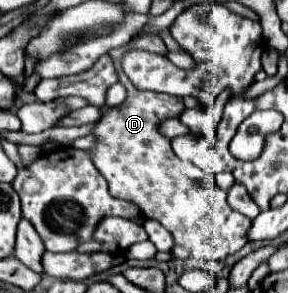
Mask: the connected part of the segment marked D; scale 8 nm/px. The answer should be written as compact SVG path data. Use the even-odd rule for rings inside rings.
M143 34L139 38L133 38L129 44L121 46L121 48L109 50L109 56L113 58L117 74L119 74L119 82L127 90L127 98L121 106L109 108L103 114L101 124L95 126L93 136L99 142L95 142L89 148L93 164L103 174L103 178L109 182L109 190L115 198L133 202L147 218L153 218L159 224L163 224L171 232L175 244L187 246L191 250L193 258L223 260L229 254L235 254L237 250L241 250L245 246L245 242L247 242L245 234L251 226L251 220L247 216L229 208L227 192L217 186L216 174L205 172L205 166L209 164L209 160L213 156L205 154L205 139L216 137L217 125L231 94L229 90L224 90L217 97L215 104L208 110L205 109L205 134L194 136L189 131L189 134L185 136L169 140L167 136L163 136L159 132L159 122L163 122L165 118L179 118L185 110L183 100L177 96L171 96L171 94L159 94L159 92L135 88L121 68L121 56L129 48L141 48L141 50L149 50L149 52L155 52L161 56L167 54L163 40L153 34ZM177 156L180 160L185 160L187 178L179 172ZM193 181L201 185L202 182L206 184L203 184L203 188L199 188L199 184L195 184ZM207 181L211 181L211 184L207 184Z

